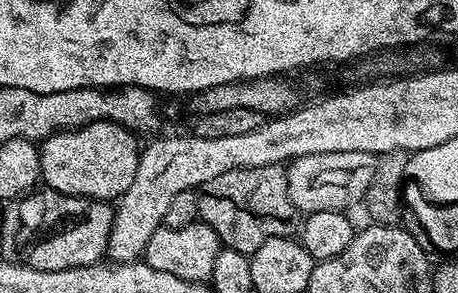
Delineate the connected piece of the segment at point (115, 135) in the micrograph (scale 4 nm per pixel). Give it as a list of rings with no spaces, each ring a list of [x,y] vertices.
[[[106,119],[89,123],[86,127],[74,127],[70,131],[56,131],[40,143],[41,182],[49,190],[65,195],[117,200],[128,185],[132,185],[132,177],[136,177],[140,143],[134,139],[137,139],[135,132]]]

